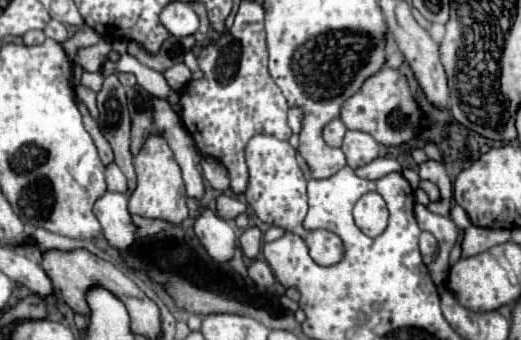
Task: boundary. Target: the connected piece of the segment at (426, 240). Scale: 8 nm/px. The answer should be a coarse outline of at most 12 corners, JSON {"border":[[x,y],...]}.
{"border":[[424,231],[420,235],[422,255],[434,255],[438,249],[434,235]]}

